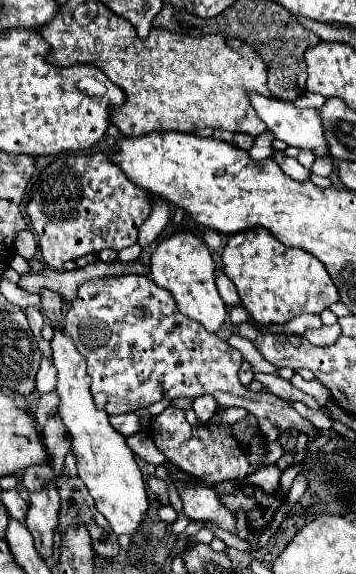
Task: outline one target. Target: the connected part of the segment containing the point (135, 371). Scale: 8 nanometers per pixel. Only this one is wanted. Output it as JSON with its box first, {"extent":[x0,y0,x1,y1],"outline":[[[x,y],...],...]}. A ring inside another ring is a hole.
{"extent":[65,274,317,440],"outline":[[[125,274],[125,276],[97,278],[81,284],[77,290],[77,298],[71,302],[65,314],[65,334],[69,334],[75,348],[85,356],[93,400],[97,408],[105,410],[107,414],[135,412],[137,408],[151,406],[163,398],[173,400],[179,396],[197,398],[203,394],[211,394],[215,396],[219,406],[225,408],[239,406],[245,408],[249,414],[253,414],[259,422],[259,430],[267,440],[275,440],[287,428],[305,430],[311,438],[317,434],[317,430],[307,420],[303,420],[297,414],[297,410],[283,398],[275,394],[251,392],[247,386],[243,386],[237,376],[243,362],[241,354],[227,342],[223,342],[219,336],[209,334],[205,326],[199,326],[199,322],[183,318],[183,314],[179,314],[177,310],[173,294],[169,290],[161,290],[147,276]]]}

